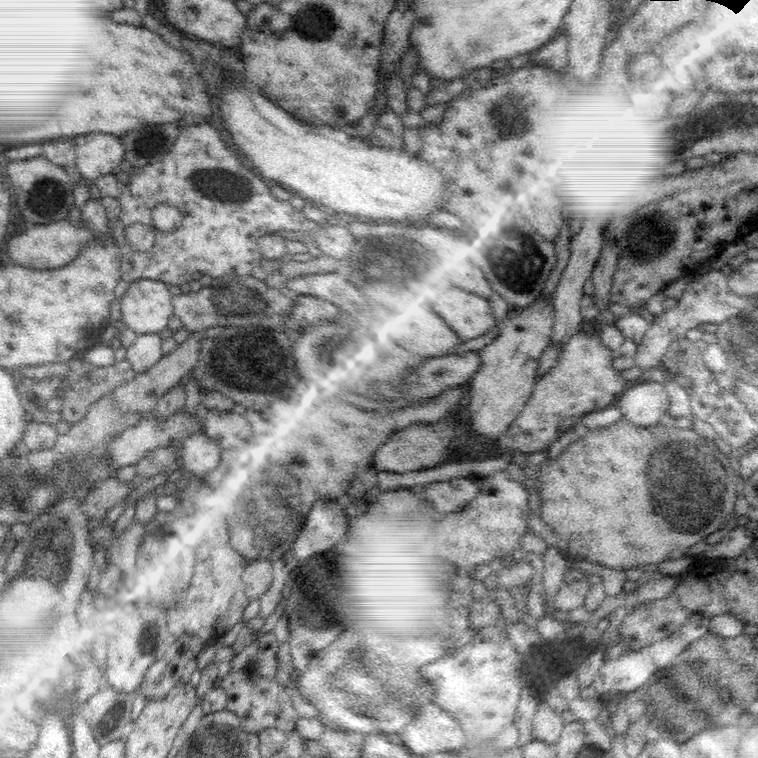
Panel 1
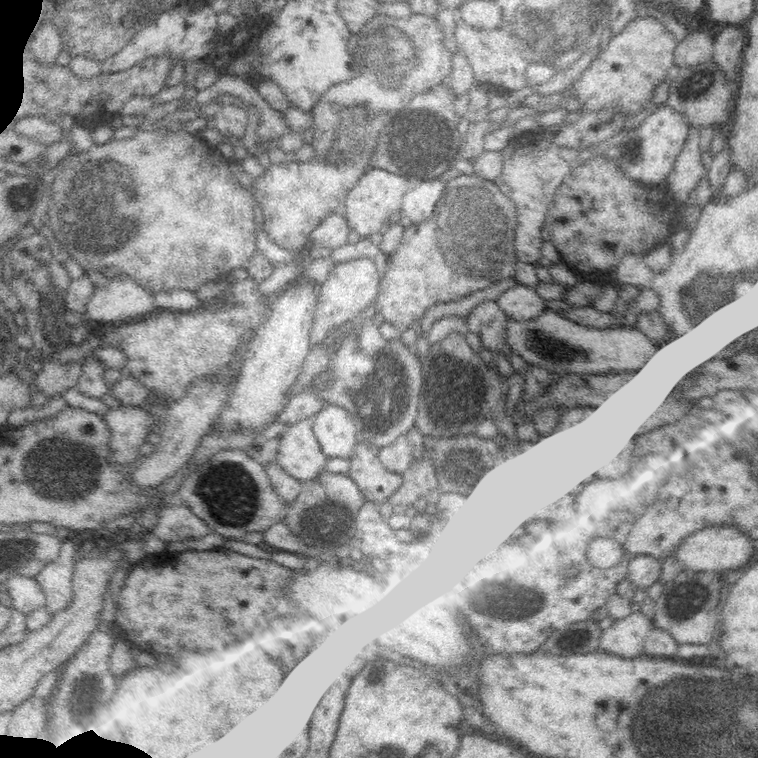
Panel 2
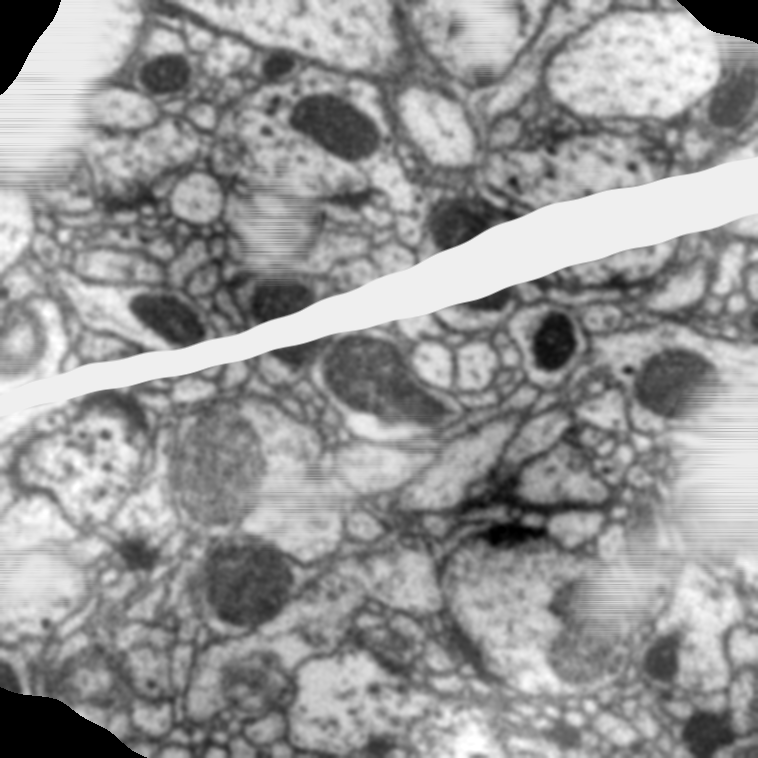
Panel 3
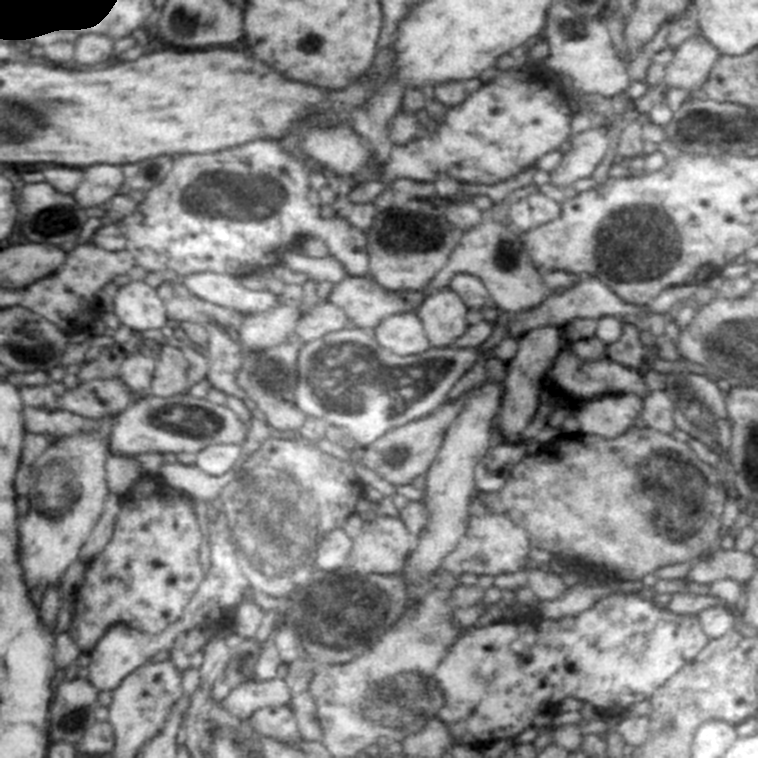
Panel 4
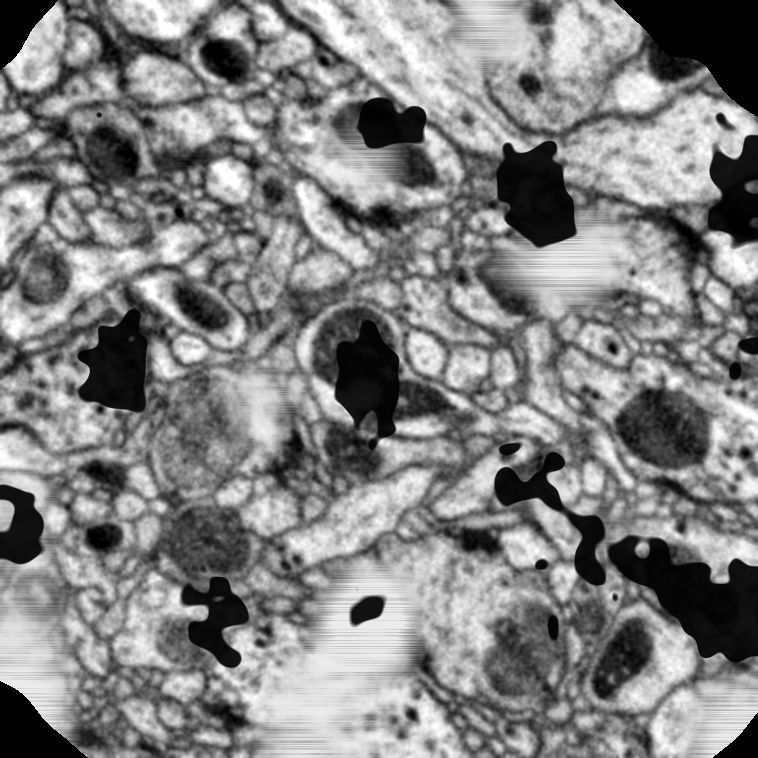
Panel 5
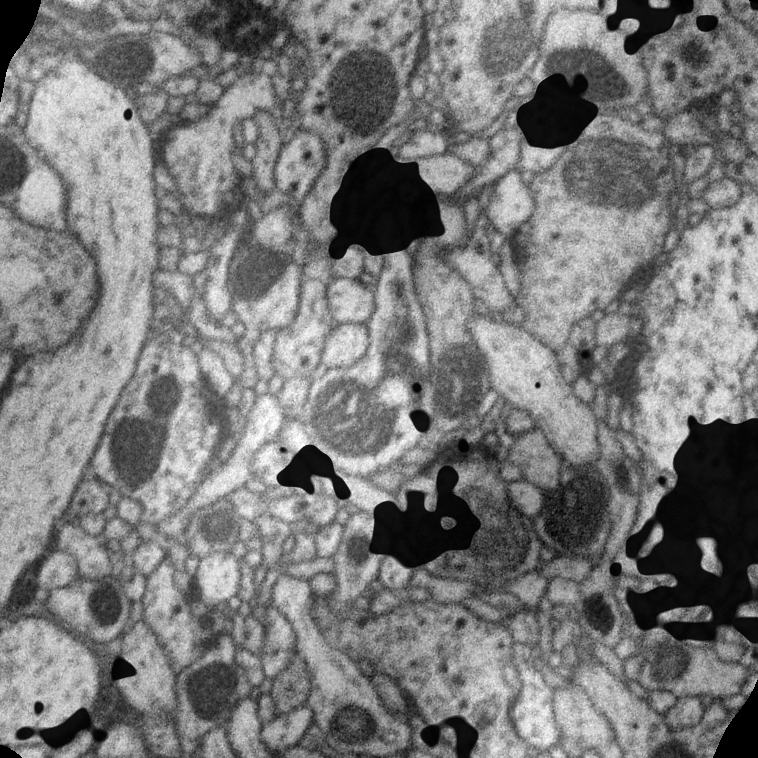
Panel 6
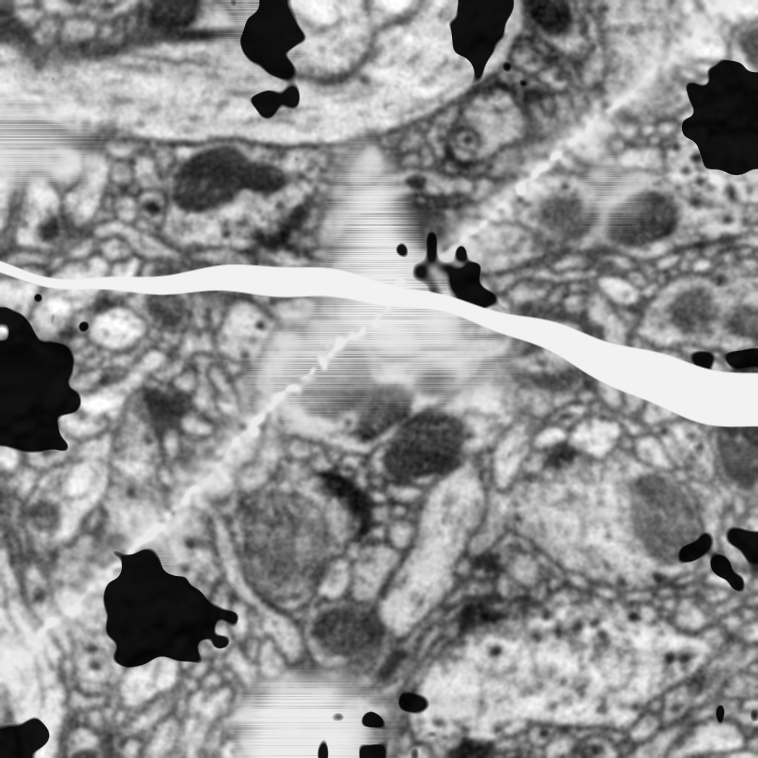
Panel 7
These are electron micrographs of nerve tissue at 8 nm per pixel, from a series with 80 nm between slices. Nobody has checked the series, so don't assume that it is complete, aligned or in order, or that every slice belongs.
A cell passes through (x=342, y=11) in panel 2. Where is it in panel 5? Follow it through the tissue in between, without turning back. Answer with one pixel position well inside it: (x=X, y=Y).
(x=187, y=688)

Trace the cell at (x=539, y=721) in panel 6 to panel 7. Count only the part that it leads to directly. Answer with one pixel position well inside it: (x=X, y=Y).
(x=144, y=680)

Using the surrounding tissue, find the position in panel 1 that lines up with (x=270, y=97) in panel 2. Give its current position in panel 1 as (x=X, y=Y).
(x=522, y=624)

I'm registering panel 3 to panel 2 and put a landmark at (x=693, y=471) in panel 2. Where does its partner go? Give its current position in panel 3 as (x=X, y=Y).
(x=132, y=183)

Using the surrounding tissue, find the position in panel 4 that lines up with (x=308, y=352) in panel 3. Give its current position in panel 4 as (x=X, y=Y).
(x=294, y=382)

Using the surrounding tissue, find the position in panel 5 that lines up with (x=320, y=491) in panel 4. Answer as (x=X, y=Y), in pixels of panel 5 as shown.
(x=260, y=432)

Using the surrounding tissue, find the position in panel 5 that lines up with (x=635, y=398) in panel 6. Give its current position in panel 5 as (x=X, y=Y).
(x=302, y=624)

